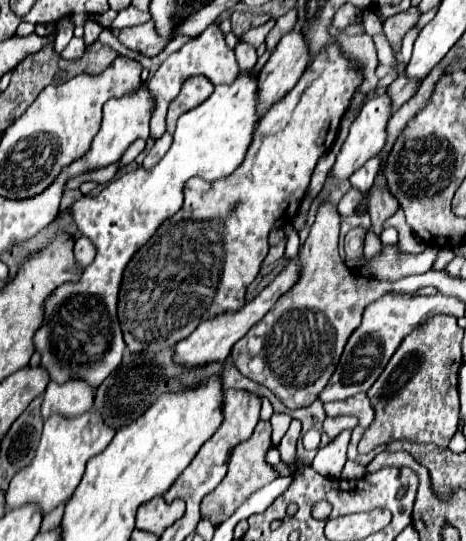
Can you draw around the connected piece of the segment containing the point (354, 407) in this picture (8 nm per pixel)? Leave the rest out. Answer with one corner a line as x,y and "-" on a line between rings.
365,394
359,396
351,396
347,400
339,400
339,402
327,402
325,404
325,412
327,416
339,416
339,414
351,414
359,420
359,424
363,428
367,428
373,420
373,410
369,406
369,398

